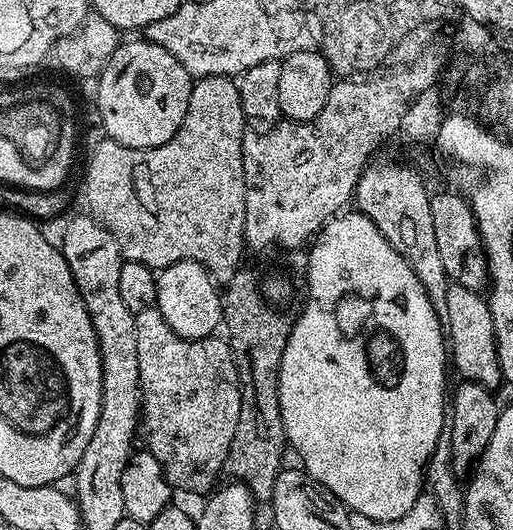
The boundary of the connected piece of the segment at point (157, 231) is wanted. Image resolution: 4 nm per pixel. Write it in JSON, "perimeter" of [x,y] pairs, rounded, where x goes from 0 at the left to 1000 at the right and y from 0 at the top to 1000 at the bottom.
{"perimeter":[[[411,142],[409,147],[386,147],[372,166],[372,189],[365,196],[365,219],[357,219],[357,234],[349,234],[349,249],[326,272],[310,272],[302,279],[248,279],[222,260],[199,258],[199,268],[173,291],[173,308],[166,313],[166,381],[173,387],[172,402],[197,421],[201,430],[224,445],[224,460],[232,460],[238,489],[246,494],[283,494],[298,511],[312,513],[335,494],[384,494],[398,509],[407,511],[425,534],[444,536],[454,517],[472,500],[470,485],[481,479],[478,460],[478,334],[474,332],[474,287],[470,268],[481,251],[481,225],[468,185],[468,166],[452,145]]]}

